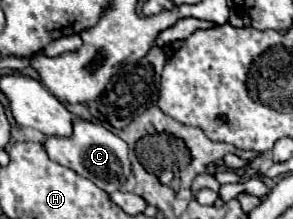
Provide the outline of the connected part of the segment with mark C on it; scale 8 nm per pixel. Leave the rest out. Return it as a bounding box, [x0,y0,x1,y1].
[45,121,131,193]

